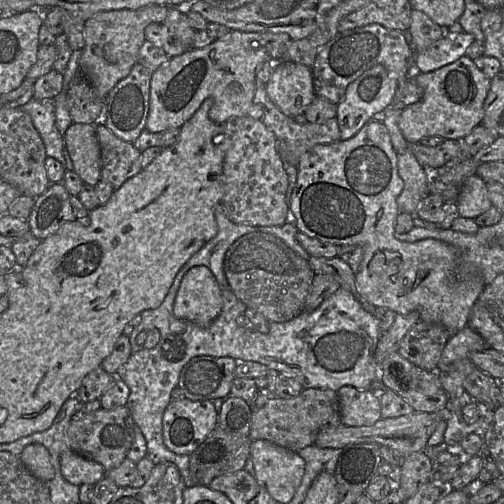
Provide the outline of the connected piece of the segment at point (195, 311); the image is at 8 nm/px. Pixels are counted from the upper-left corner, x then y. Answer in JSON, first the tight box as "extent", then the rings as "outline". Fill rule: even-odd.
{"extent":[173,266,223,328],"outline":[[[194,266],[183,277],[173,305],[176,318],[206,328],[218,317],[223,297],[211,270]]]}

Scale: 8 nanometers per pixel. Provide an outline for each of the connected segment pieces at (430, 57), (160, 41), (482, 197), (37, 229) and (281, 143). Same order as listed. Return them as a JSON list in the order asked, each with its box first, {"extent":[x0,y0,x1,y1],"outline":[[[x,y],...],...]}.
[{"extent":[414,31,474,73],"outline":[[[464,31],[446,34],[427,49],[414,52],[414,72],[428,73],[455,62],[466,55],[474,40],[472,34]]]},{"extent":[144,7,196,58],"outline":[[[170,7],[164,21],[151,23],[144,30],[146,40],[162,48],[170,58],[191,49],[196,32],[189,22],[185,7]]]},{"extent":[456,175,491,219],"outline":[[[478,175],[466,178],[456,201],[459,215],[475,219],[491,206],[487,183]]]},{"extent":[28,183,75,241],"outline":[[[54,183],[36,198],[28,218],[29,230],[42,241],[57,232],[63,224],[75,219],[69,192],[63,183]]]},{"extent":[253,80,340,167],"outline":[[[257,80],[253,99],[254,103],[263,109],[262,122],[273,132],[277,140],[282,161],[287,161],[297,167],[301,156],[317,144],[328,144],[340,140],[340,130],[337,118],[332,118],[324,123],[299,123],[294,118],[284,115],[279,108],[268,98],[265,84]]]}]

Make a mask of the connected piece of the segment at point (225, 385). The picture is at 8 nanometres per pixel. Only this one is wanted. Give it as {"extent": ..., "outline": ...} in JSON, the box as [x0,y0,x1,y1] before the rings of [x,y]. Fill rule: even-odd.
{"extent":[177,357,237,401],"outline":[[[194,357],[181,370],[177,387],[192,401],[225,399],[230,395],[237,364],[231,357]]]}

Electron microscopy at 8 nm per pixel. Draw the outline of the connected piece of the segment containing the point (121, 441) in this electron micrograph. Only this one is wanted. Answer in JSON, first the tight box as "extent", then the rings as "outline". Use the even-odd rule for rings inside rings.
{"extent":[67,405,134,472],"outline":[[[126,405],[113,410],[99,408],[93,412],[82,409],[71,418],[67,429],[67,444],[73,452],[101,464],[108,472],[122,463],[132,447],[134,426],[131,418]]]}

